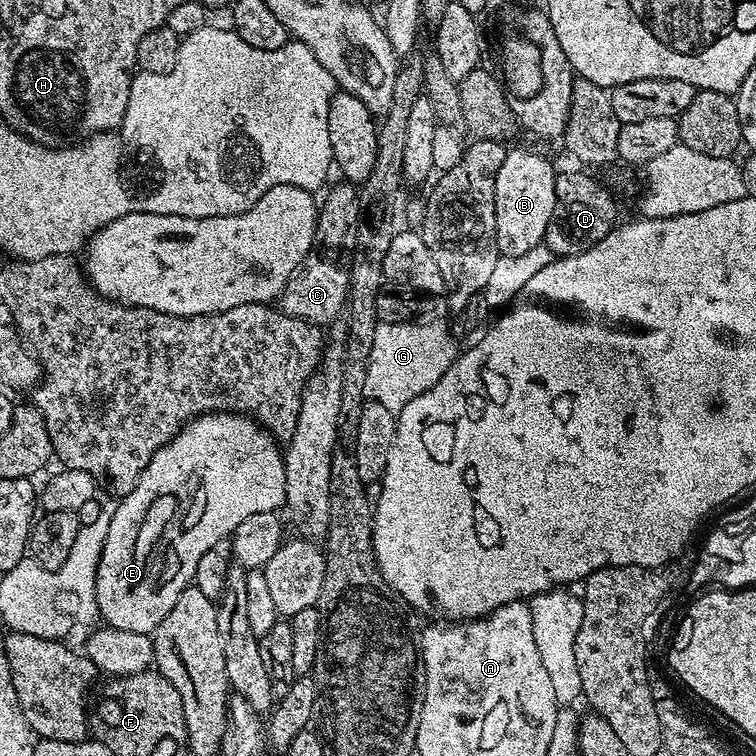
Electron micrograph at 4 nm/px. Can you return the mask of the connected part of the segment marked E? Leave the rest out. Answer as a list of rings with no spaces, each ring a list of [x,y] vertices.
[[[205,412],[204,415],[189,420],[175,438],[166,446],[162,446],[162,450],[158,450],[158,454],[154,454],[154,458],[146,466],[138,486],[134,486],[134,490],[130,490],[130,494],[126,494],[117,503],[120,504],[117,508],[111,509],[110,530],[106,534],[106,542],[102,546],[100,561],[96,564],[96,605],[100,608],[103,623],[107,627],[118,630],[134,630],[149,634],[155,632],[162,622],[162,618],[166,618],[166,614],[170,614],[170,610],[174,610],[174,602],[178,602],[178,598],[182,598],[182,590],[186,590],[195,581],[198,562],[201,561],[202,556],[207,551],[219,549],[222,544],[220,540],[227,541],[236,528],[242,526],[242,522],[246,522],[246,518],[251,518],[254,514],[266,514],[267,512],[276,512],[280,508],[283,509],[286,504],[285,494],[284,452],[276,437],[267,431],[263,424],[257,422],[253,417],[239,412]]]

